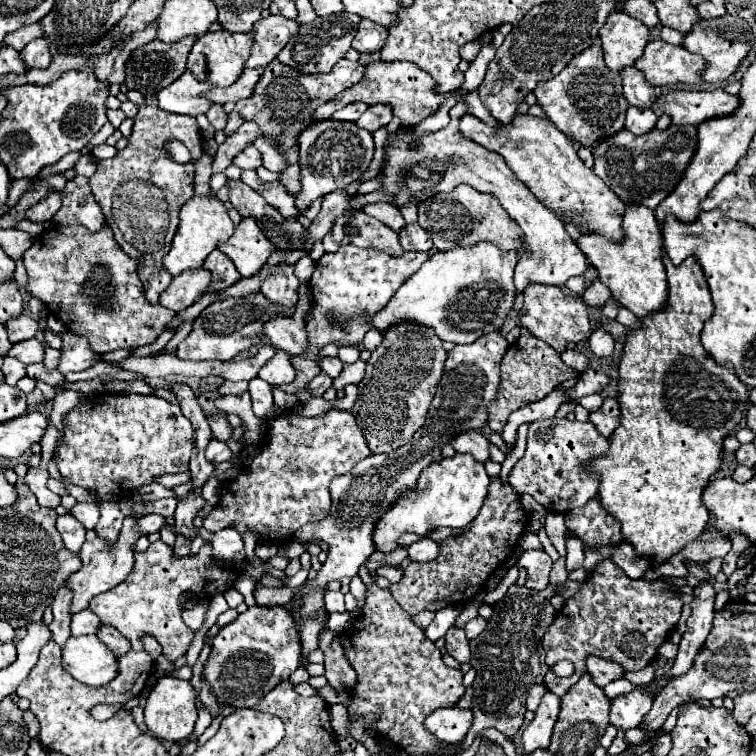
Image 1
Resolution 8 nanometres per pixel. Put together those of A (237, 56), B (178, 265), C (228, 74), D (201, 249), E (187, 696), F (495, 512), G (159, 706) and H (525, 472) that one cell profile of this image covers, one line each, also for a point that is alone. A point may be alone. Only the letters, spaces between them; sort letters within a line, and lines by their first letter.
A C
B D
E G
F
H

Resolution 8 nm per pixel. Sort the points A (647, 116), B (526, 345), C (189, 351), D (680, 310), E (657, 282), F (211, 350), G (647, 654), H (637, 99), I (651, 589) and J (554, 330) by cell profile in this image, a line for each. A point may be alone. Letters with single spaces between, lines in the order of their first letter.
A
B
C F
D
E
G I
H
J

